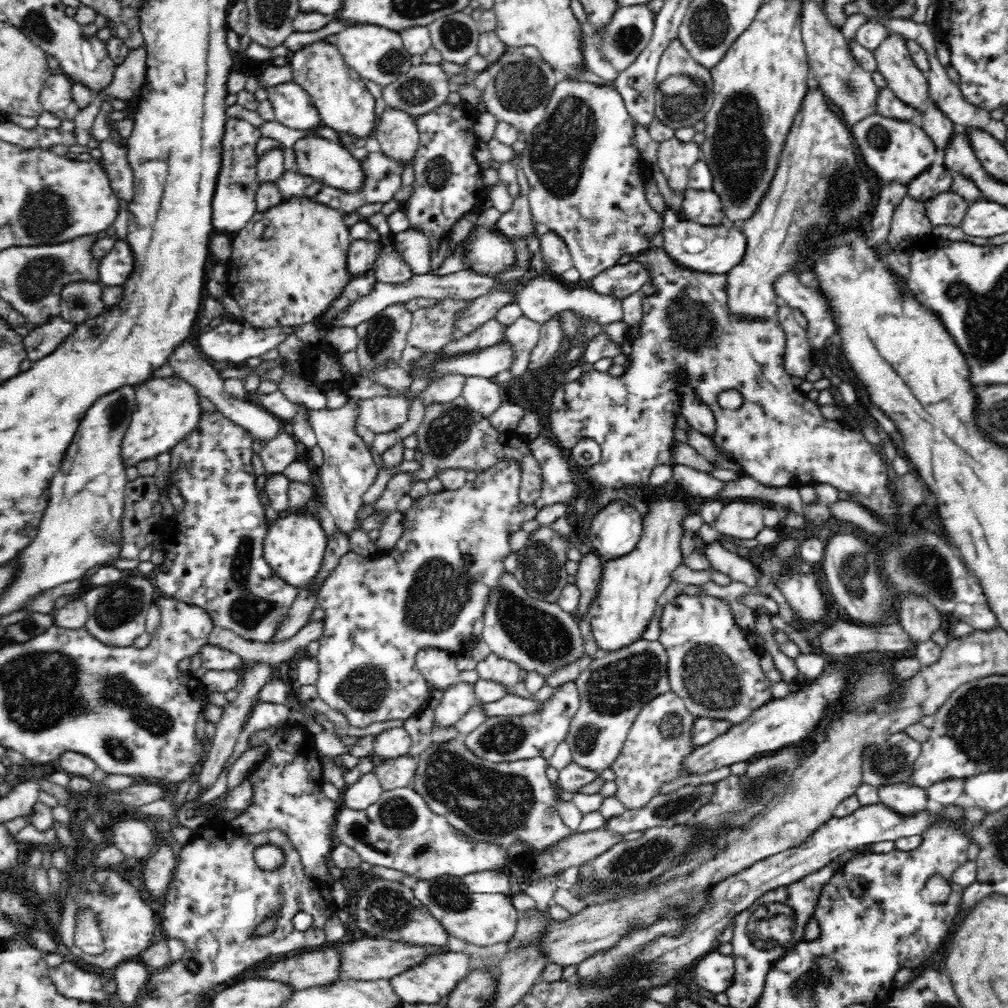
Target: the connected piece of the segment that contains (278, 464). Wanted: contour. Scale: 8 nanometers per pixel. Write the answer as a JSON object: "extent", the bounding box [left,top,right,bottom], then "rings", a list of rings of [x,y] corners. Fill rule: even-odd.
{"extent":[261,433,298,474],"rings":[[[280,433],[262,448],[261,459],[267,474],[282,473],[291,462],[295,461],[294,457],[298,453],[293,438],[293,435]]]}

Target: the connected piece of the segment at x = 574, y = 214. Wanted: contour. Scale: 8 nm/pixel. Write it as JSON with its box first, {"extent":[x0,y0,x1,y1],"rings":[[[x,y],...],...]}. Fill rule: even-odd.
{"extent":[519,79,665,280],"rings":[[[562,79],[553,91],[552,97],[550,97],[546,108],[546,116],[547,119],[532,134],[527,136],[520,149],[519,166],[527,180],[527,201],[535,223],[542,230],[559,235],[569,248],[569,253],[572,255],[572,264],[574,268],[579,270],[581,280],[590,280],[600,272],[617,265],[622,256],[642,254],[646,251],[651,246],[652,238],[665,230],[663,216],[657,214],[646,199],[646,188],[644,188],[646,179],[643,173],[645,163],[641,158],[640,150],[636,147],[633,131],[634,122],[625,108],[622,96],[616,91],[613,84],[610,84],[608,88],[603,88],[586,82],[578,82],[578,80],[576,83],[570,83],[570,80]]]}

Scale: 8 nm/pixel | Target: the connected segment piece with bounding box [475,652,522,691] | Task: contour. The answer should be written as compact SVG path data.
M492 652L484 660L477 661L475 669L480 679L504 683L510 691L514 690L514 685L520 680L522 672L518 663L500 658Z

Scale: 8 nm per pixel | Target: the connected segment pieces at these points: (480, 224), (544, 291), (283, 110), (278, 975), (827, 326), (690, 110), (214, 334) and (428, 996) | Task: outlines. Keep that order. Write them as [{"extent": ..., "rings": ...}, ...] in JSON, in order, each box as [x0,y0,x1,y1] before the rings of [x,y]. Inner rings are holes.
[{"extent":[463,208,516,276],"rings":[[[496,208],[480,214],[463,243],[463,268],[479,275],[498,276],[516,264],[516,243],[502,235],[498,222],[501,215]]]},{"extent":[507,273,624,326],"rings":[[[548,273],[536,276],[520,277],[512,279],[509,282],[507,292],[511,294],[513,302],[516,303],[526,317],[542,324],[554,315],[571,310],[580,318],[591,319],[604,326],[606,324],[614,324],[614,322],[622,322],[624,318],[624,308],[622,307],[622,299],[610,294],[602,294],[593,286],[576,287],[569,290],[562,279],[557,280]]]},{"extent":[267,79,322,130],"rings":[[[290,79],[290,82],[267,90],[268,103],[272,105],[275,121],[292,130],[311,130],[322,125],[318,110],[308,92]]]},{"extent":[256,948,339,991],"rings":[[[319,948],[308,954],[278,960],[268,968],[258,967],[256,976],[262,980],[281,982],[294,991],[306,990],[336,981],[338,965],[339,958],[335,948]]]},{"extent":[773,272,835,346],"rings":[[[794,272],[779,274],[773,282],[773,291],[780,302],[798,308],[807,318],[807,336],[813,346],[818,346],[818,336],[835,334],[835,324],[826,302],[817,287],[805,287],[798,282]]]},{"extent":[655,38,714,132],"rings":[[[678,38],[661,54],[655,80],[664,97],[662,102],[656,104],[656,119],[674,132],[682,128],[694,129],[699,122],[704,121],[714,105],[710,69],[699,65]]]},{"extent":[197,318,292,364],"rings":[[[224,318],[222,322],[207,333],[198,338],[197,348],[202,356],[210,363],[241,364],[251,357],[260,357],[267,350],[276,349],[276,345],[282,342],[288,335],[292,335],[289,327],[246,328],[241,324]]]},{"extent":[390,950,468,1005],"rings":[[[452,950],[426,955],[420,962],[401,970],[392,979],[390,986],[401,1003],[423,1005],[441,1003],[447,994],[468,974],[468,956]]]}]

